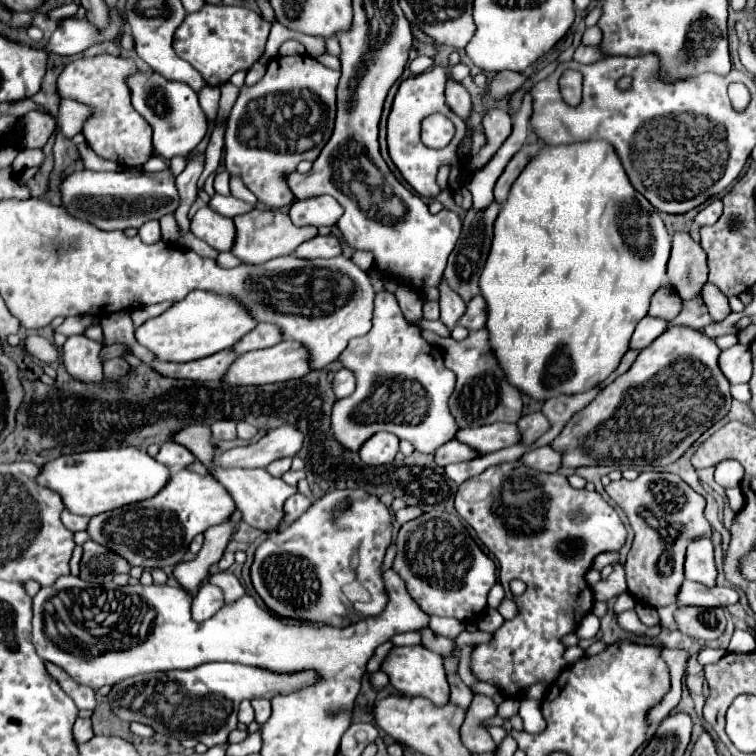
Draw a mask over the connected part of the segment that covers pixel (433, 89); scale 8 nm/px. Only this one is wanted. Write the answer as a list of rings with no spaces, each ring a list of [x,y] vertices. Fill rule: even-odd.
[[[434,66],[418,76],[410,76],[400,84],[400,88],[394,96],[392,112],[388,116],[388,152],[390,152],[390,158],[396,164],[396,168],[400,170],[402,178],[420,196],[428,196],[428,198],[436,198],[440,194],[440,188],[436,188],[436,174],[438,174],[438,168],[442,164],[450,164],[450,180],[464,178],[464,170],[456,158],[456,148],[458,148],[458,142],[466,134],[466,124],[448,108],[446,98],[444,98],[444,90],[446,90],[446,70],[442,66]],[[434,112],[448,116],[456,126],[456,136],[442,150],[424,148],[424,144],[418,140],[418,128],[420,128],[422,118],[426,118],[428,114],[434,114]]]

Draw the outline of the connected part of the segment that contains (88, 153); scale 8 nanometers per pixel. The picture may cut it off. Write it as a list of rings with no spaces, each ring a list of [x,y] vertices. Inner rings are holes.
[[[78,144],[78,152],[84,160],[84,166],[90,170],[122,170],[120,164],[116,164],[112,160],[104,160],[98,154],[94,154],[94,150],[90,150],[88,144]]]

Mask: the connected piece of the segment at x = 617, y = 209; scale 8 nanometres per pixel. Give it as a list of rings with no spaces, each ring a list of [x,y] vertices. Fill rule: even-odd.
[[[582,142],[576,146],[542,146],[538,158],[526,166],[526,170],[518,176],[510,194],[502,206],[502,214],[494,224],[494,240],[486,260],[486,266],[480,274],[478,286],[486,300],[486,330],[490,334],[490,348],[502,368],[506,380],[520,392],[534,400],[548,400],[560,394],[578,394],[586,392],[600,382],[604,382],[620,364],[622,356],[630,348],[630,338],[636,324],[648,314],[650,298],[654,292],[666,282],[666,262],[670,258],[672,236],[666,232],[666,226],[660,214],[654,214],[650,202],[630,186],[626,172],[614,148],[608,142]]]

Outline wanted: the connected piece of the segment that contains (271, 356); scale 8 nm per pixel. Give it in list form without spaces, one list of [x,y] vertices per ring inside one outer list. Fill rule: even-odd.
[[[284,340],[272,348],[254,350],[254,352],[246,352],[246,354],[238,356],[236,362],[230,366],[230,370],[226,372],[224,380],[234,386],[258,386],[258,384],[302,378],[308,372],[312,372],[312,368],[310,368],[310,352],[306,350],[306,346],[302,346],[300,342],[294,342],[294,340]]]

